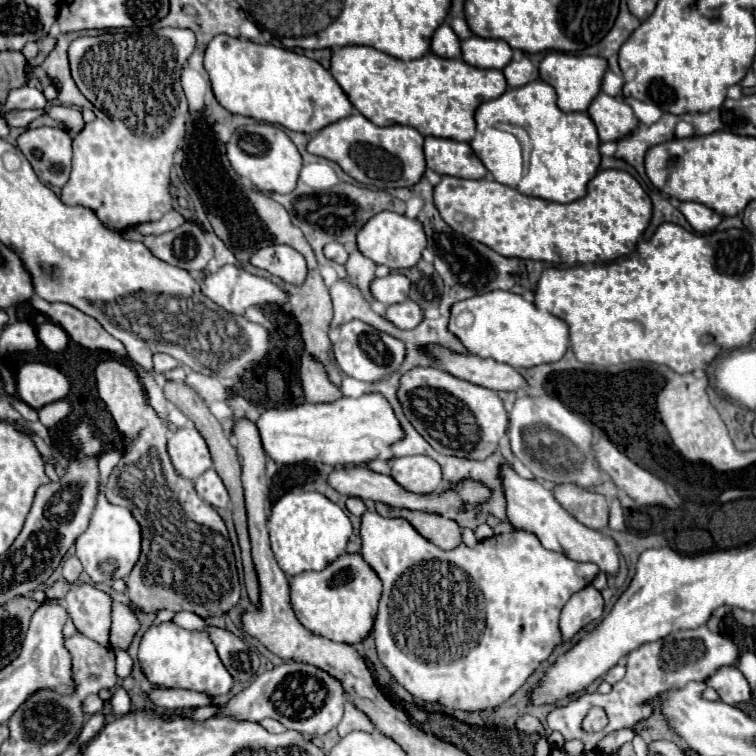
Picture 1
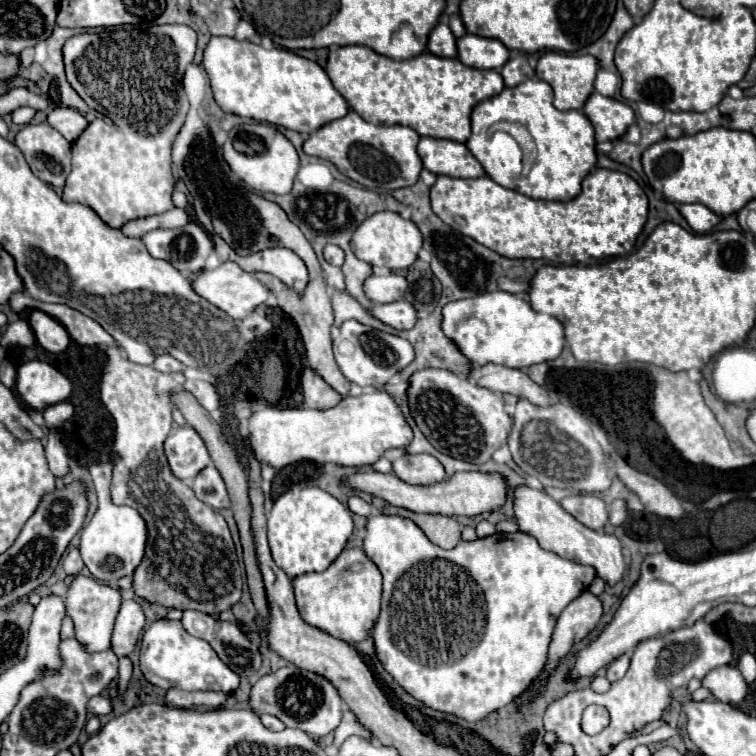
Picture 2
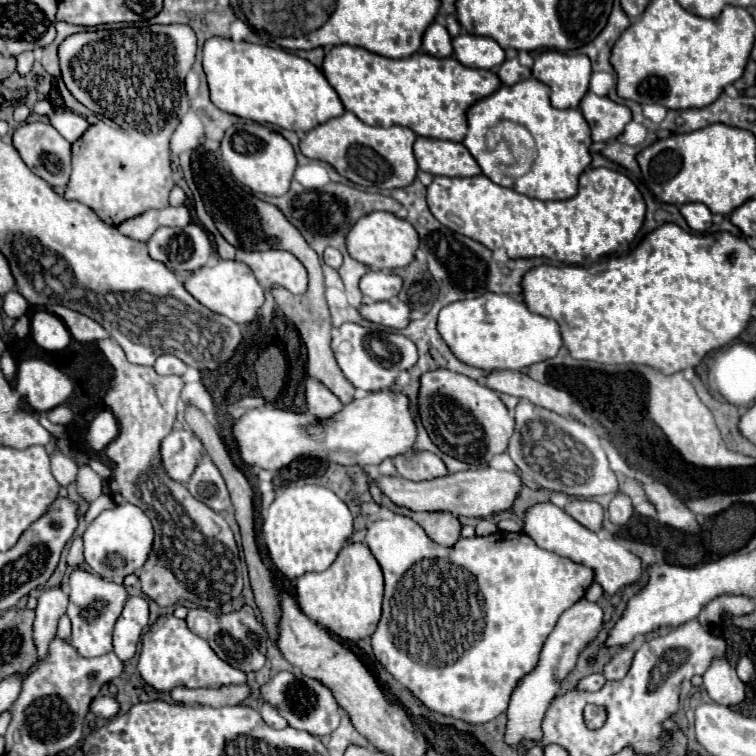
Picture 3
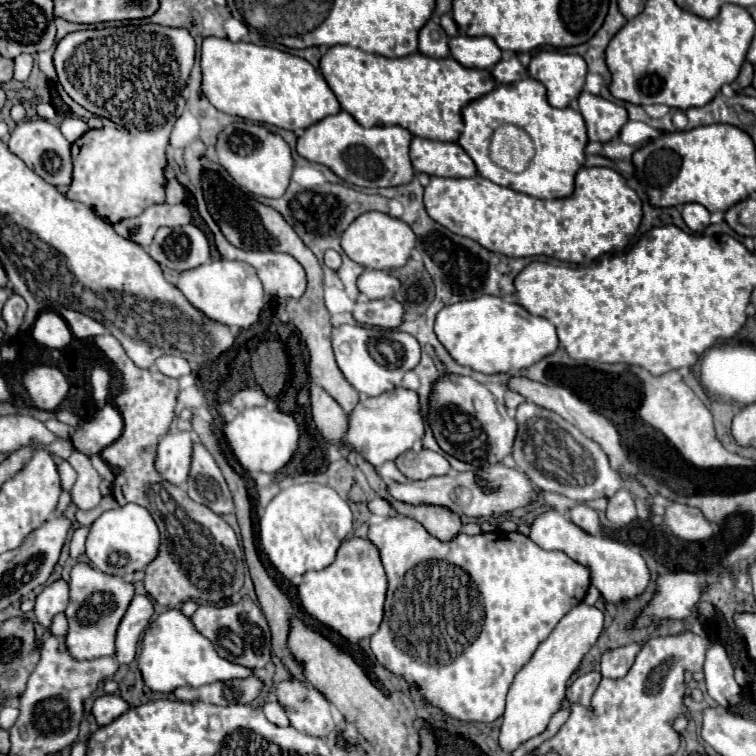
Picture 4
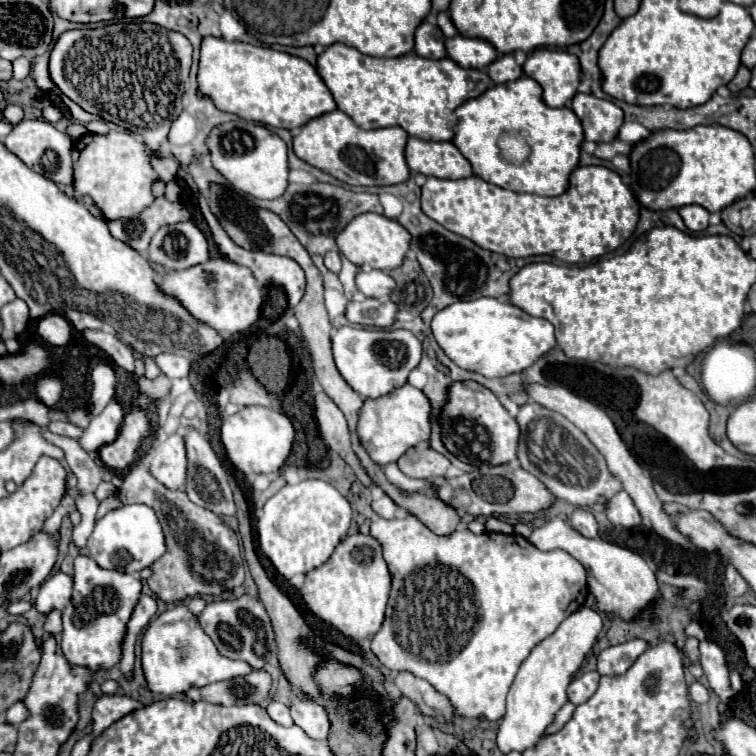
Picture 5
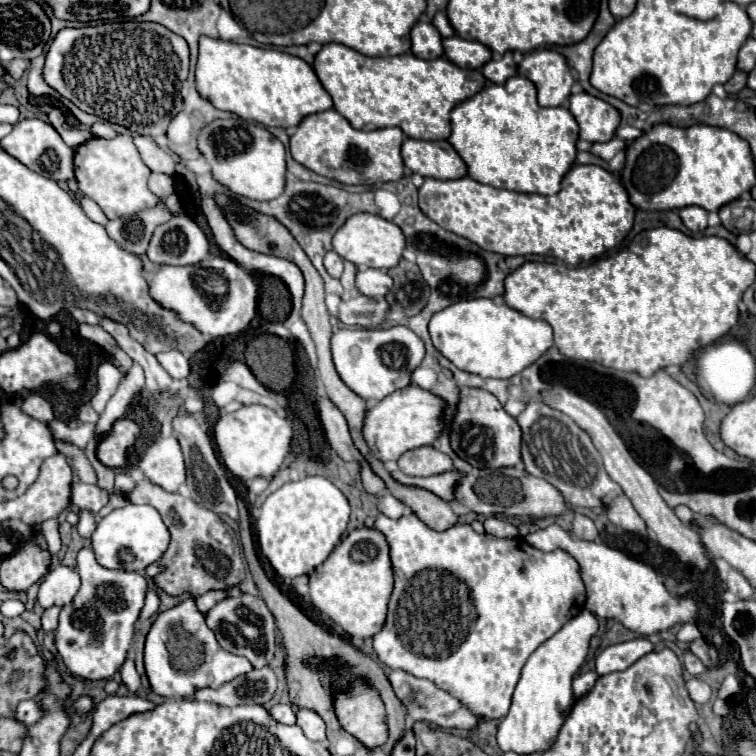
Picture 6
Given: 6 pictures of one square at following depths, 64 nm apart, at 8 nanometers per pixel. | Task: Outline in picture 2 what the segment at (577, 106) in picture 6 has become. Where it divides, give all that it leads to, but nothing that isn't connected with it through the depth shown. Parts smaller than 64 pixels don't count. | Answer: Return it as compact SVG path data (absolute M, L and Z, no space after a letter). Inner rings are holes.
M598 92L588 98L584 114L590 118L598 142L622 138L626 130L636 122L636 114L626 102L602 96Z

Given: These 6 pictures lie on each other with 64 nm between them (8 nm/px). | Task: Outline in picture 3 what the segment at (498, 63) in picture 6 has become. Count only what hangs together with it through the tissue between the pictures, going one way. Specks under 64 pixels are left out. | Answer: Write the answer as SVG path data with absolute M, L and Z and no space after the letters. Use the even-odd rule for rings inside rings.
M510 58L510 60L504 60L504 62L500 64L500 68L498 68L498 76L500 76L502 84L512 86L512 84L516 84L516 82L520 82L520 80L530 78L530 76L532 76L532 70L520 66L518 58Z

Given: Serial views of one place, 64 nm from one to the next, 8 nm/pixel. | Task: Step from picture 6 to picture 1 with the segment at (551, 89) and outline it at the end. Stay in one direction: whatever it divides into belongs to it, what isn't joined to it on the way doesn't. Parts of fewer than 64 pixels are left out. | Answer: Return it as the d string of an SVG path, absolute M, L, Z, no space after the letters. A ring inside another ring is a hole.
M548 52L540 62L540 78L548 82L558 94L558 108L564 112L586 112L592 100L600 92L602 78L608 70L608 62L600 56L576 56L564 52Z

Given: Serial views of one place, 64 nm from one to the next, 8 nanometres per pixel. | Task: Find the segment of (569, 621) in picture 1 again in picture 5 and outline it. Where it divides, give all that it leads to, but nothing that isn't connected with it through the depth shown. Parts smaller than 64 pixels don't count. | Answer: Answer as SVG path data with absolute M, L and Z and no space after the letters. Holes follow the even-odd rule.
M582 606L572 612L554 634L542 640L530 656L520 666L516 680L508 692L506 714L502 718L502 726L498 730L498 748L508 754L512 750L524 752L526 748L536 746L542 740L546 726L554 720L554 714L568 702L566 690L572 676L578 672L586 654L592 650L598 634L602 630L602 616L598 610Z

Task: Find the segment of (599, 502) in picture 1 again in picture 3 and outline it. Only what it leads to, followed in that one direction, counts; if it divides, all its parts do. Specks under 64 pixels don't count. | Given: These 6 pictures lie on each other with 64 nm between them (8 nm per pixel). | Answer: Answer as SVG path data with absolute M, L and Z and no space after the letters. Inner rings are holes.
M570 500L564 508L574 520L578 520L582 526L586 526L592 532L602 530L602 520L604 520L604 508L596 500Z

